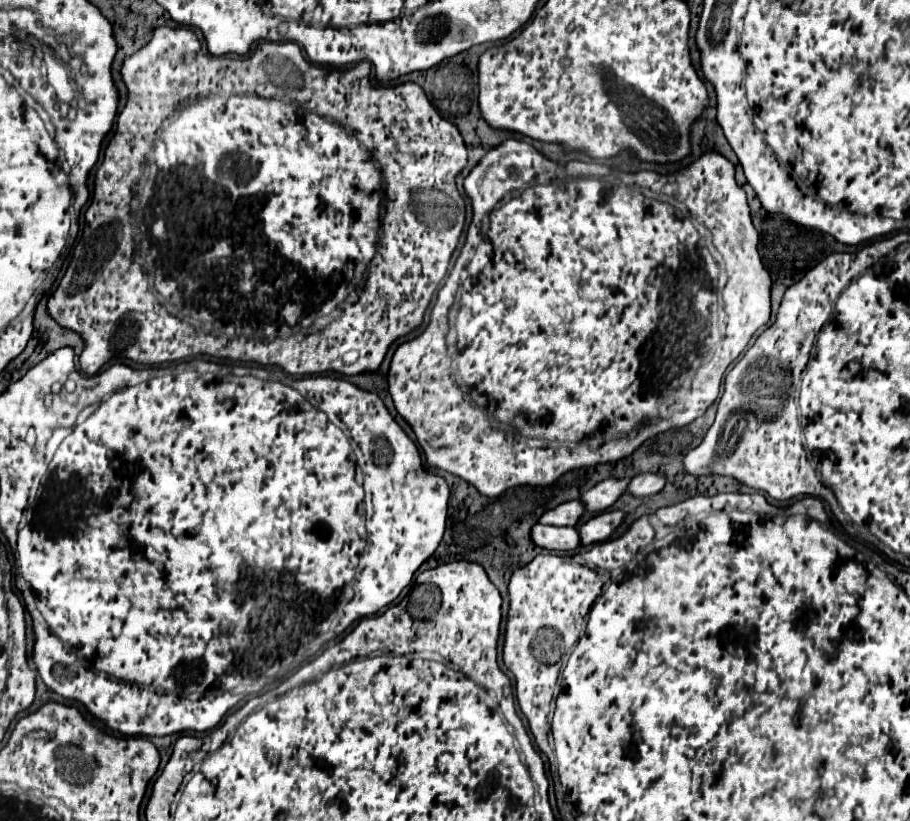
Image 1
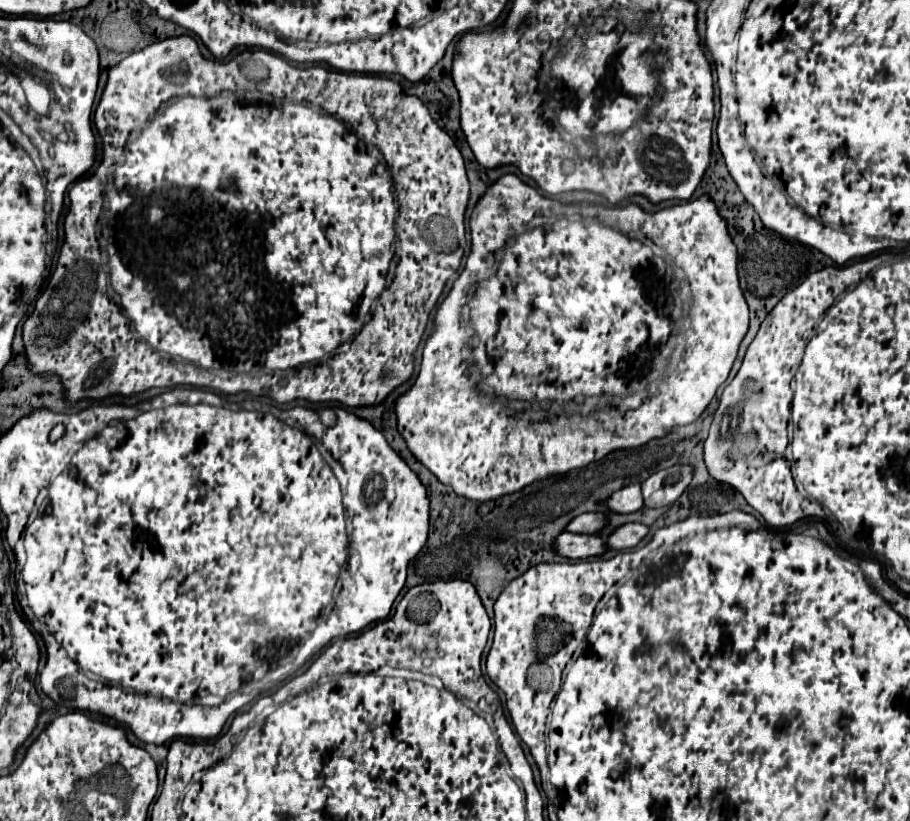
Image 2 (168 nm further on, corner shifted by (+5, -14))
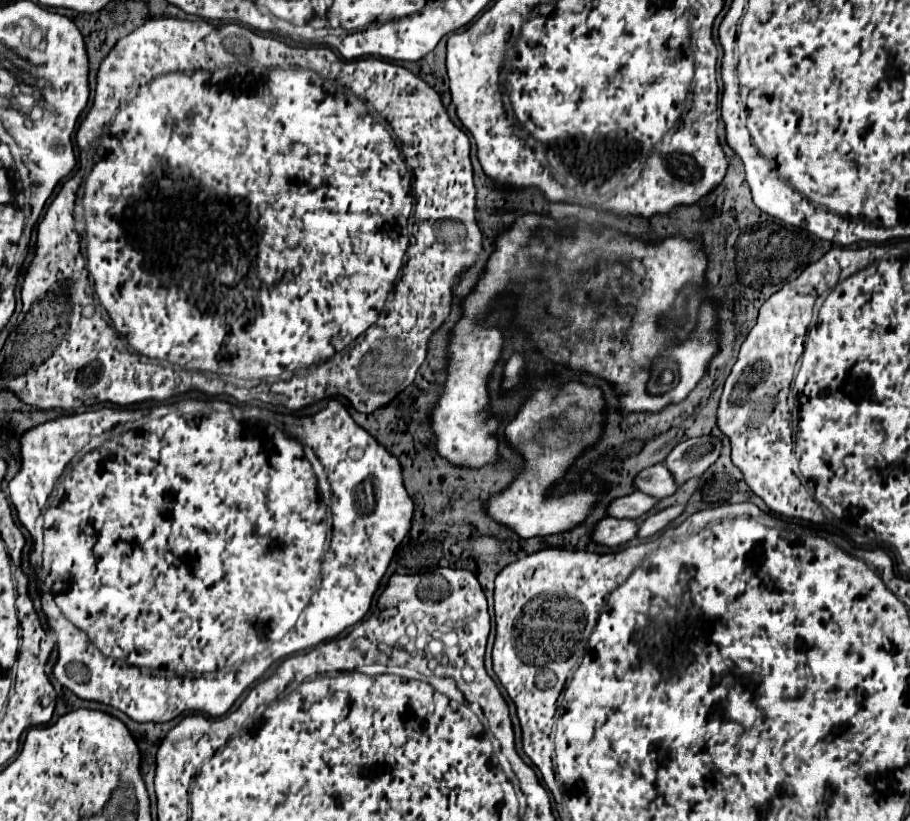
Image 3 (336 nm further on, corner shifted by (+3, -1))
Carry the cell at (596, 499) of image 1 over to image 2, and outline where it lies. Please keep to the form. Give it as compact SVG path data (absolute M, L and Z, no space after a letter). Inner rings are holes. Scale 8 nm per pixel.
M632 484L622 490L616 490L610 498L604 500L604 504L610 512L616 512L616 514L628 514L628 512L640 510L644 504L640 494L640 484Z

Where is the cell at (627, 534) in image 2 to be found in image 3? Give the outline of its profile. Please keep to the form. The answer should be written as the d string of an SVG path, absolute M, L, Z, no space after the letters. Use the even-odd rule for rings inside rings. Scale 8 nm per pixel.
M676 505L676 507L668 507L668 509L664 509L664 511L658 511L658 513L650 515L650 517L646 517L646 521L640 525L638 537L646 539L646 537L652 537L652 535L664 531L664 529L666 529L674 519L678 519L682 513L684 513L684 507L678 507L678 505Z

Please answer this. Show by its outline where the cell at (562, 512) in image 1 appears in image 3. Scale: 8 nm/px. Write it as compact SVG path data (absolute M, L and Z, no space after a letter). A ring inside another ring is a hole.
M636 491L636 493L628 495L628 497L614 499L614 501L610 503L610 507L608 507L608 515L618 517L618 519L622 519L622 517L638 519L638 517L646 515L648 511L652 511L652 509L656 507L656 503L658 503L658 501L660 501L660 499L650 497L650 495L646 495L646 493Z

